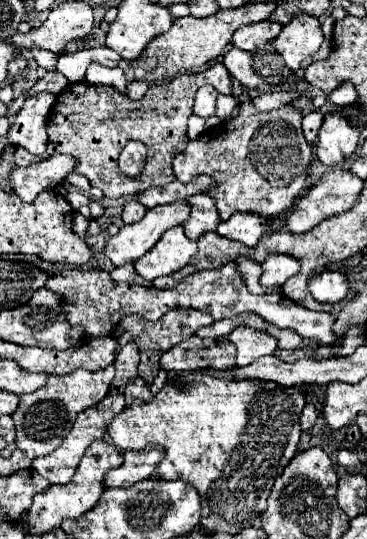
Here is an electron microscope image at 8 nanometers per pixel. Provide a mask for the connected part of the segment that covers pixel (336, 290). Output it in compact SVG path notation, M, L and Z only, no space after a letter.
M321 272L311 276L309 290L319 302L341 302L349 294L349 282L339 272Z

